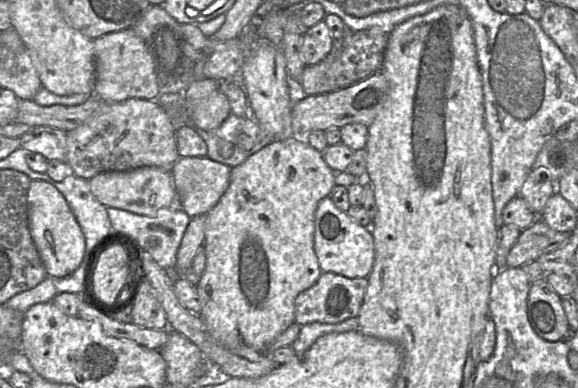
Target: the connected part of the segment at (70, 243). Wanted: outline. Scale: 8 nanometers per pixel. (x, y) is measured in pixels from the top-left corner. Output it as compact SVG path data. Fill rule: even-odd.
M31 180L27 201L30 235L47 276L66 277L70 275L80 266L84 258L85 237L64 196L45 181Z

